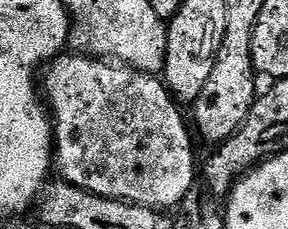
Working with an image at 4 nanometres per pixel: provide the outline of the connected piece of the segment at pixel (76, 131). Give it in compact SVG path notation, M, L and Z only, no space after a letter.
M60 55L55 58L54 61L50 62L46 66L45 72L47 74L42 74L41 77L41 93L42 96L45 98L45 105L46 108L49 110L49 116L53 122L53 165L54 168L57 170L58 176L62 178L64 181L68 181L70 185L76 185L77 187L81 187L85 191L89 191L93 195L97 195L98 197L104 197L105 199L109 199L110 201L125 201L128 205L140 205L145 209L156 209L158 211L171 211L178 206L187 195L196 188L195 184L195 175L197 179L197 167L195 171L195 153L191 150L191 137L193 141L192 132L189 130L189 125L183 122L183 117L179 114L180 106L177 104L174 97L172 97L171 92L166 87L166 84L158 76L152 75L150 73L139 73L136 69L130 67L124 67L122 64L119 63L108 63L106 60L103 59L96 59L93 57L89 57L86 55L70 55L71 57L67 57L68 55Z

